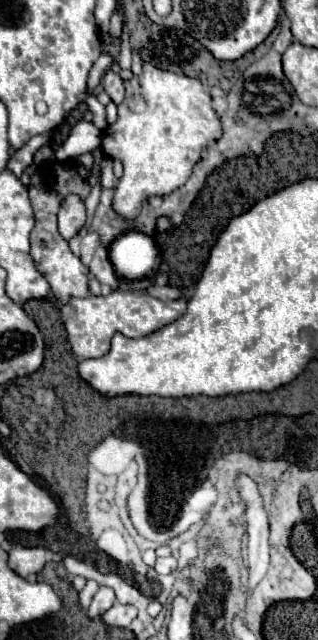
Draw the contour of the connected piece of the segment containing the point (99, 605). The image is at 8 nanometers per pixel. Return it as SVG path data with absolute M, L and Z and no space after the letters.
M101 587L101 589L95 593L95 597L93 597L93 601L91 601L89 609L87 609L87 615L89 615L91 619L99 619L113 603L115 603L115 593L113 593L113 589Z

